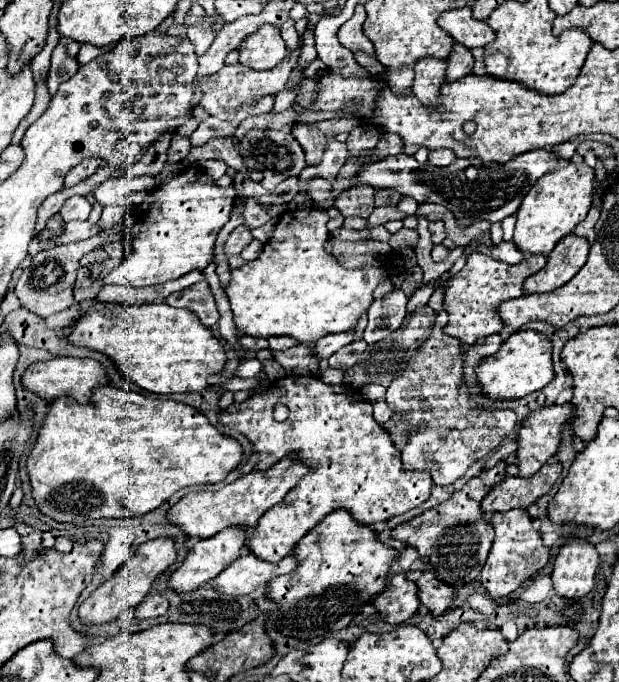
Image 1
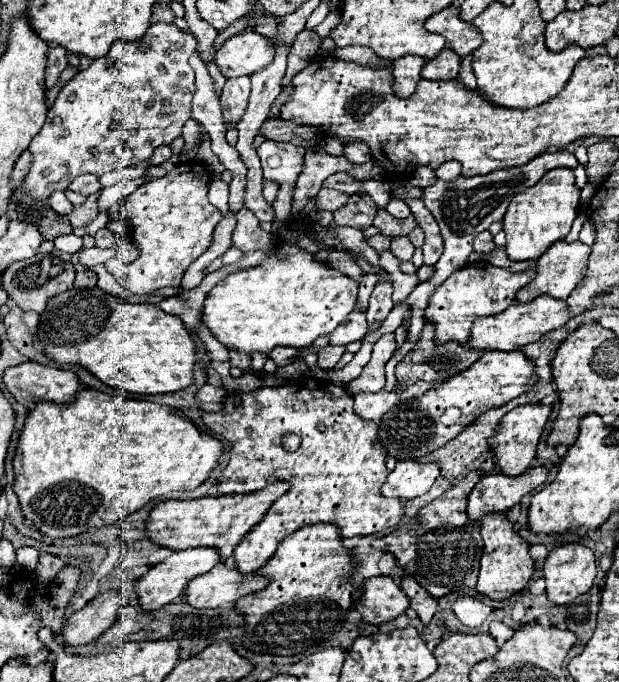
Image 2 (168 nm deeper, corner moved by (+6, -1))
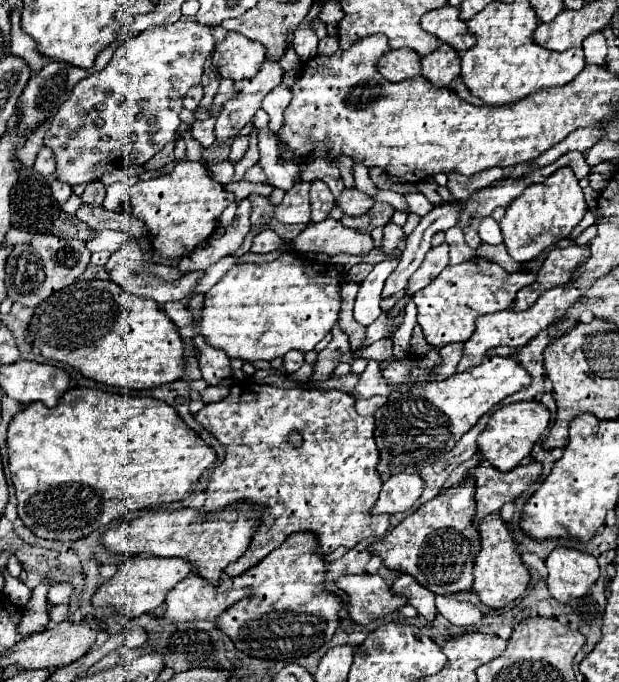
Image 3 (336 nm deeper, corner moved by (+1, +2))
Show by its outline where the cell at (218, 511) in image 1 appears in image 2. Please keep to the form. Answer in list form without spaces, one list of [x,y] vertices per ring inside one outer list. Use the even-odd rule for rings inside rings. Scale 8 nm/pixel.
[[[276,482],[266,486],[260,492],[250,494],[228,494],[218,498],[196,498],[196,500],[166,500],[158,502],[154,510],[146,518],[146,538],[158,546],[170,550],[186,550],[196,546],[210,546],[218,550],[220,562],[226,562],[232,556],[234,548],[242,542],[242,538],[264,518],[268,508],[274,504],[276,498],[286,494],[290,484]]]

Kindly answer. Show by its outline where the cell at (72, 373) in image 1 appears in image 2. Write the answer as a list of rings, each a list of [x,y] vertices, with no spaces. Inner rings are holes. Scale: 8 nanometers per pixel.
[[[24,362],[8,368],[2,380],[8,392],[30,410],[42,400],[68,404],[80,388],[80,380],[72,370],[42,366],[36,362]]]

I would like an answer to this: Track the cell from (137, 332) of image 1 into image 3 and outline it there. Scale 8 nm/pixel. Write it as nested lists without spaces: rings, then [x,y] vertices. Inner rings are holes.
[[[75,281],[67,289],[53,293],[43,301],[43,305],[35,307],[35,315],[29,325],[31,341],[39,349],[45,359],[61,361],[77,371],[83,377],[113,385],[113,387],[129,387],[129,389],[151,389],[159,385],[173,383],[183,377],[183,341],[173,321],[167,317],[163,309],[155,301],[133,297],[115,281]]]

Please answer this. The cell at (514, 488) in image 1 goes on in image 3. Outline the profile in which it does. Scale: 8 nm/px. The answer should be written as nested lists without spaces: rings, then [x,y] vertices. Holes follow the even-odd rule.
[[[533,461],[529,465],[519,465],[519,469],[513,471],[499,471],[491,465],[477,465],[469,471],[469,477],[475,479],[477,493],[477,513],[473,517],[475,523],[479,523],[485,515],[501,511],[505,503],[513,503],[523,491],[527,491],[535,481],[539,481],[543,473],[543,465],[539,461]]]

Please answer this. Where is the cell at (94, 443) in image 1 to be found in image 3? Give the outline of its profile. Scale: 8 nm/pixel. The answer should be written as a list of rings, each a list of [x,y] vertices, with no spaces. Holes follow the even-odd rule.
[[[67,389],[65,395],[59,399],[59,403],[49,409],[43,403],[31,403],[27,409],[15,415],[15,419],[9,425],[7,431],[7,445],[9,445],[9,471],[11,471],[11,481],[17,493],[17,511],[23,523],[41,539],[57,539],[57,541],[73,541],[87,537],[89,533],[105,527],[109,521],[137,509],[145,507],[157,507],[161,503],[173,503],[185,499],[197,485],[201,473],[209,469],[217,461],[217,453],[211,445],[207,445],[193,429],[187,427],[187,423],[177,415],[177,411],[167,405],[165,401],[153,399],[153,397],[133,397],[133,395],[111,395],[101,389]]]

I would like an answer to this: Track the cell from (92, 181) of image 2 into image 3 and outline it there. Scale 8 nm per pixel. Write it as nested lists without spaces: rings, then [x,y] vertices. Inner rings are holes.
[[[101,181],[87,183],[81,199],[83,199],[83,203],[89,203],[89,205],[101,205],[105,199],[105,185]]]

